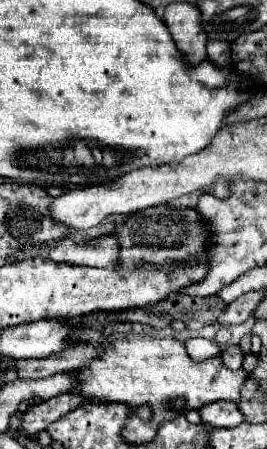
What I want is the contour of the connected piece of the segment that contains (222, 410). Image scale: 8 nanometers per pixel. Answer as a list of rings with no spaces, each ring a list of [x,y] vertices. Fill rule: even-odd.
[[[213,401],[209,405],[203,405],[199,409],[199,415],[203,423],[215,427],[237,427],[239,423],[243,423],[243,415],[233,401]]]

